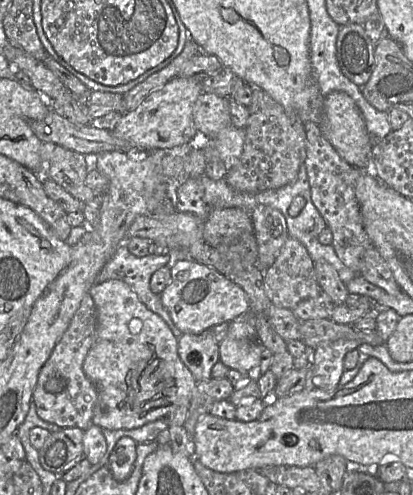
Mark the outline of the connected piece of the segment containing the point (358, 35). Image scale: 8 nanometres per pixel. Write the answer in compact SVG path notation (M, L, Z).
M363 25L340 26L336 41L339 67L349 80L361 88L373 72L375 46Z

